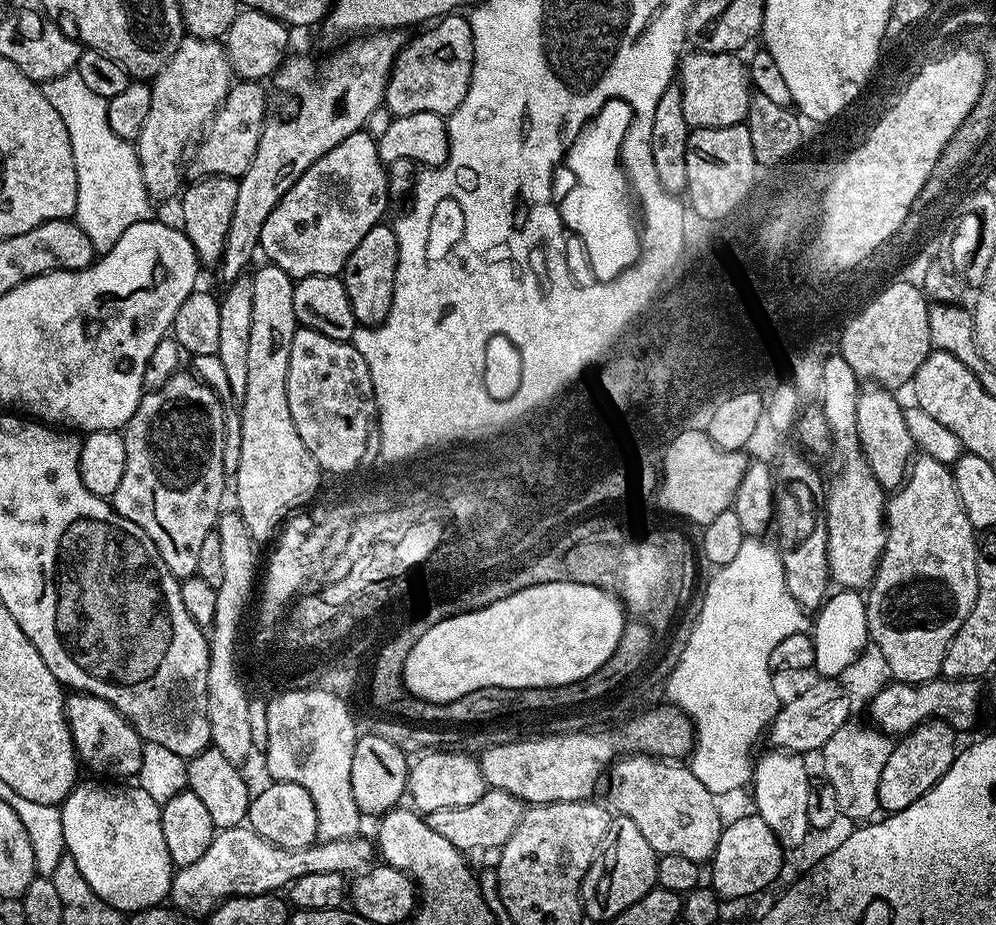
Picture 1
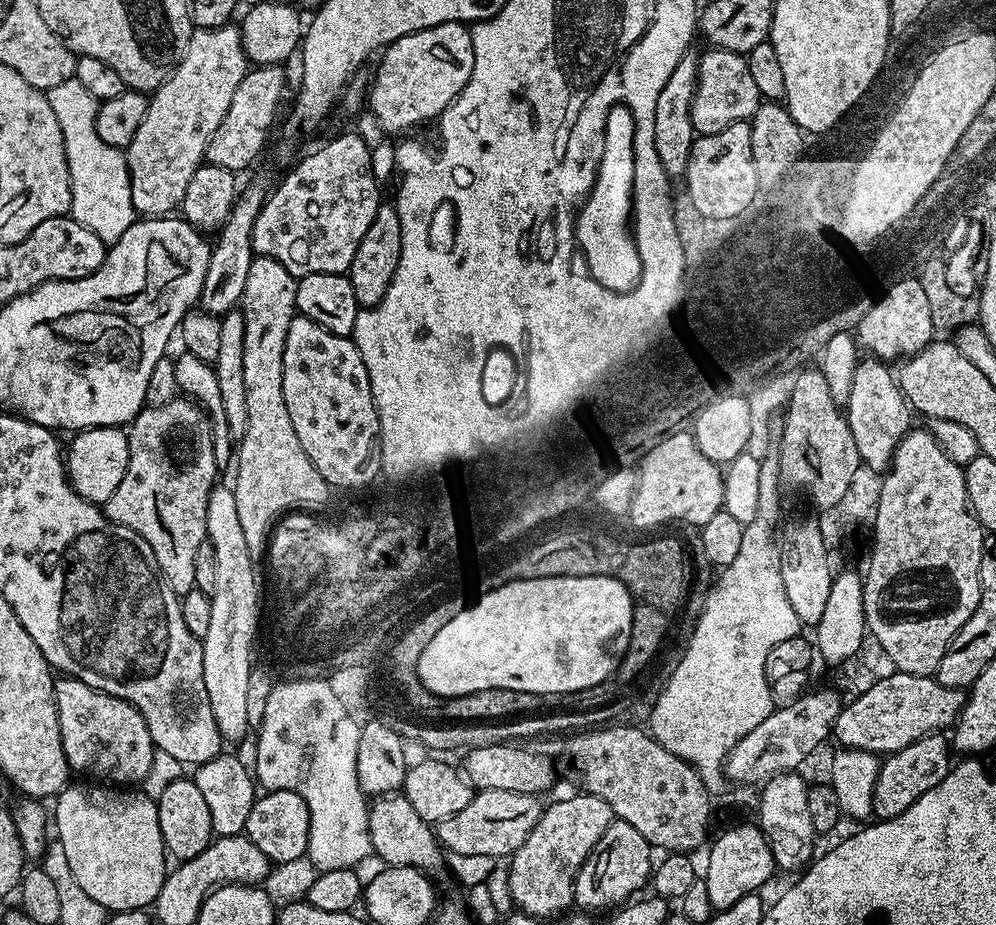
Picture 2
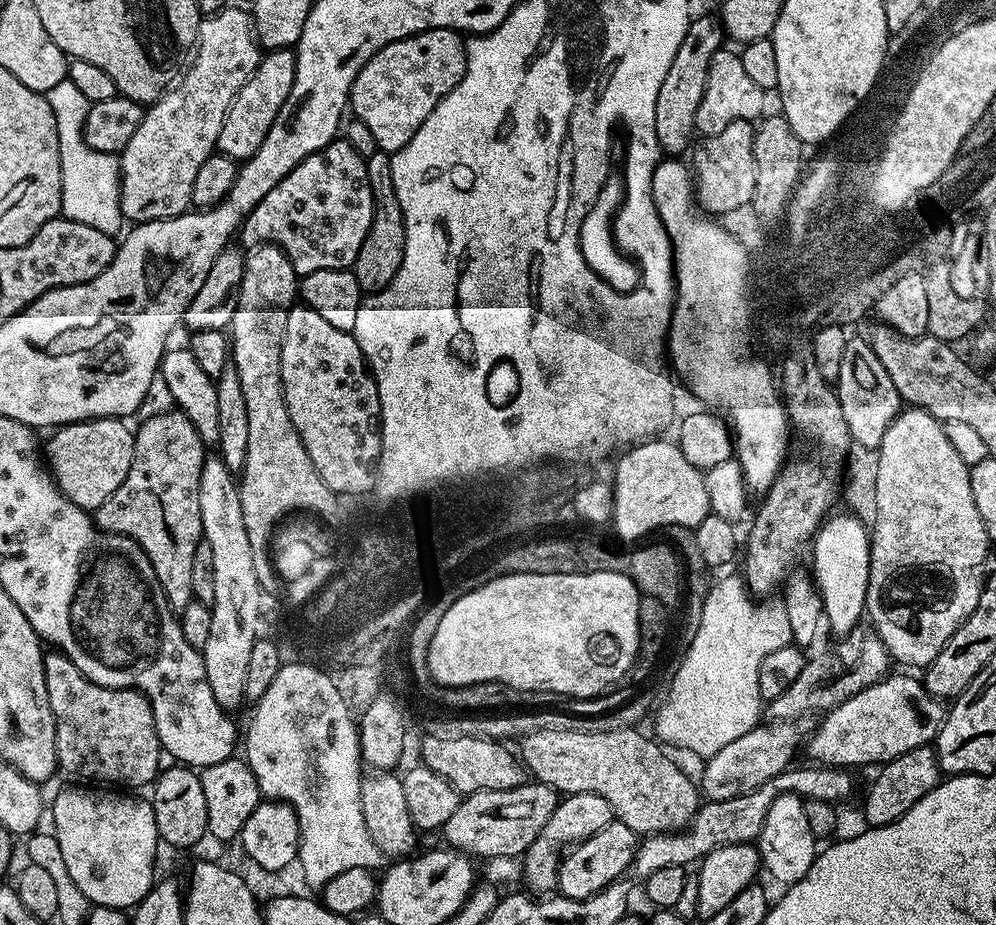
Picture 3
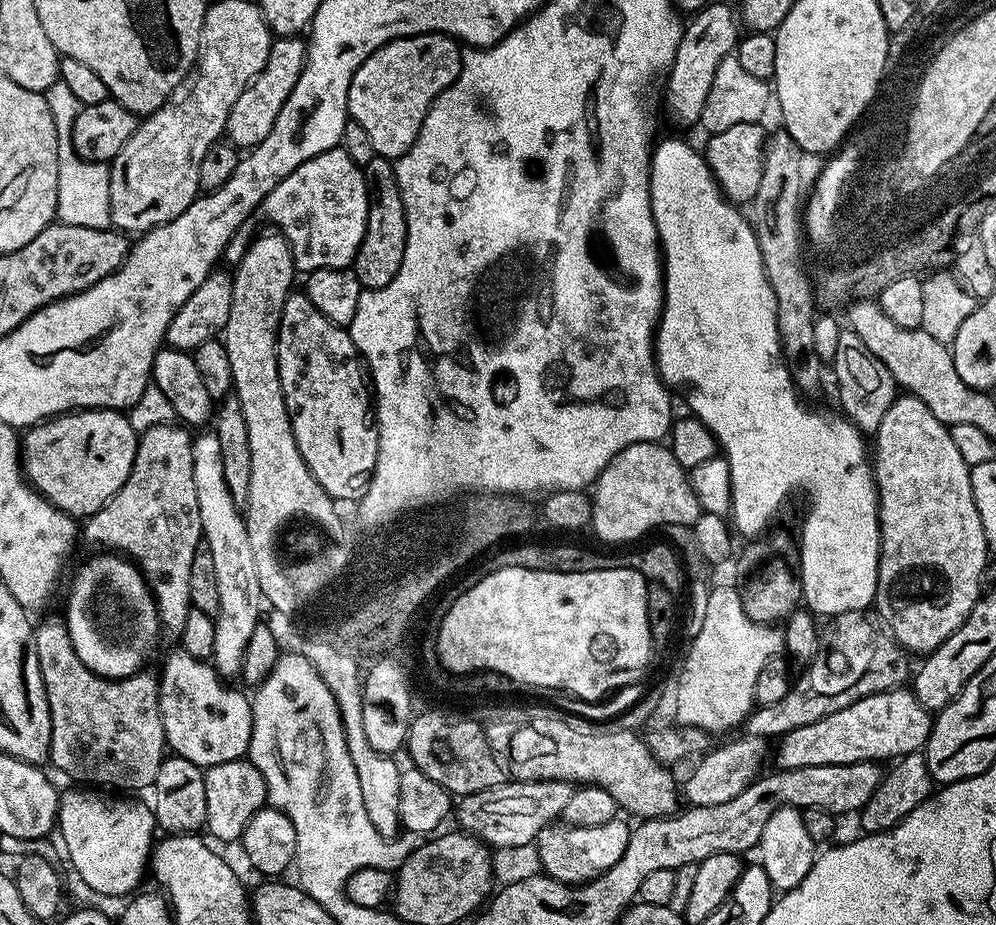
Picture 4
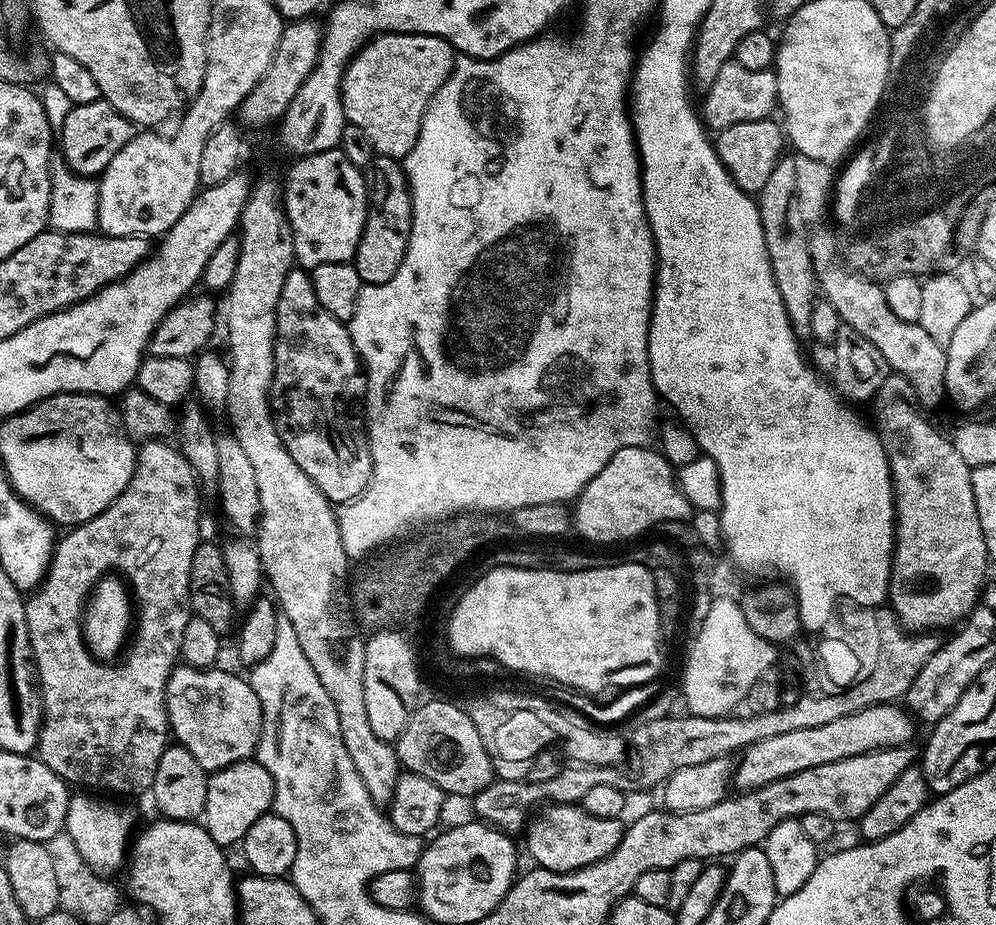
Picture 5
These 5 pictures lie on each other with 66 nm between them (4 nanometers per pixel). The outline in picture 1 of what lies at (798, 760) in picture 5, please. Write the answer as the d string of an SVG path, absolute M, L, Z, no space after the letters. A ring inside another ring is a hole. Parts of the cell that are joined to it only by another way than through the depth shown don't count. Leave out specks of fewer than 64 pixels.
M937 678L921 684L901 684L889 682L870 703L872 710L871 723L882 732L887 732L893 738L905 736L919 724L924 724L933 718L945 720L957 733L964 734L967 728L976 724L980 716L980 684L975 680L950 680Z

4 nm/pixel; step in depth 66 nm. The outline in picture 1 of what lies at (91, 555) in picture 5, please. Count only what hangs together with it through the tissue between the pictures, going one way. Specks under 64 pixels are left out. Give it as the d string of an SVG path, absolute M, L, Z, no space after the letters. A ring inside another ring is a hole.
M177 370L162 386L145 391L138 410L122 429L126 446L126 470L110 503L122 518L130 518L134 526L142 526L150 534L150 542L158 546L162 562L178 578L196 575L198 553L202 542L213 535L224 500L226 477L222 470L225 405L199 376L188 370ZM72 692L64 702L64 717L68 719L68 729L76 747L81 765L100 776L113 776L113 781L124 782L127 776L135 777L142 766L145 741L134 730L122 713L110 702L97 696L87 696L85 692Z

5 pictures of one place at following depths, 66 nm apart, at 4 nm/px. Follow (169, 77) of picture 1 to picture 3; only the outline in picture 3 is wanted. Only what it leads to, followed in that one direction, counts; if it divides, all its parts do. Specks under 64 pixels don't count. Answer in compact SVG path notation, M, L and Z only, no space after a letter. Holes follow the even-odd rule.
M229 6L201 19L194 55L186 71L175 86L169 87L145 111L134 138L119 153L120 209L125 221L145 224L189 211L194 177L202 162L217 151L218 134L230 102L246 86L261 59L262 49L254 35L252 17L245 9L243 12Z

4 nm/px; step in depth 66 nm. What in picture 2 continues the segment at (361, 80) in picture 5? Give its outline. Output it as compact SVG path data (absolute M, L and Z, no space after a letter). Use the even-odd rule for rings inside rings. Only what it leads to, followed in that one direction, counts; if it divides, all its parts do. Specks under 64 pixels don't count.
M455 20L442 22L438 26L430 26L426 30L418 30L414 34L406 34L383 49L379 57L380 65L372 76L372 84L366 88L366 104L378 118L378 126L386 134L392 132L408 132L427 120L435 121L462 94L466 82L470 82L470 74L474 70L474 42L467 23Z

